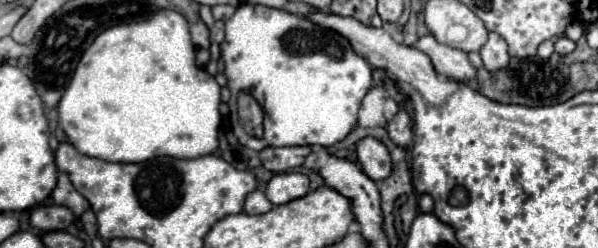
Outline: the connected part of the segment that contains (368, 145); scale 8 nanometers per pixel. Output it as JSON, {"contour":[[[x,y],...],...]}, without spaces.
{"contour":[[[372,136],[358,142],[358,160],[362,164],[362,170],[372,180],[384,180],[392,174],[392,160],[386,144]]]}

